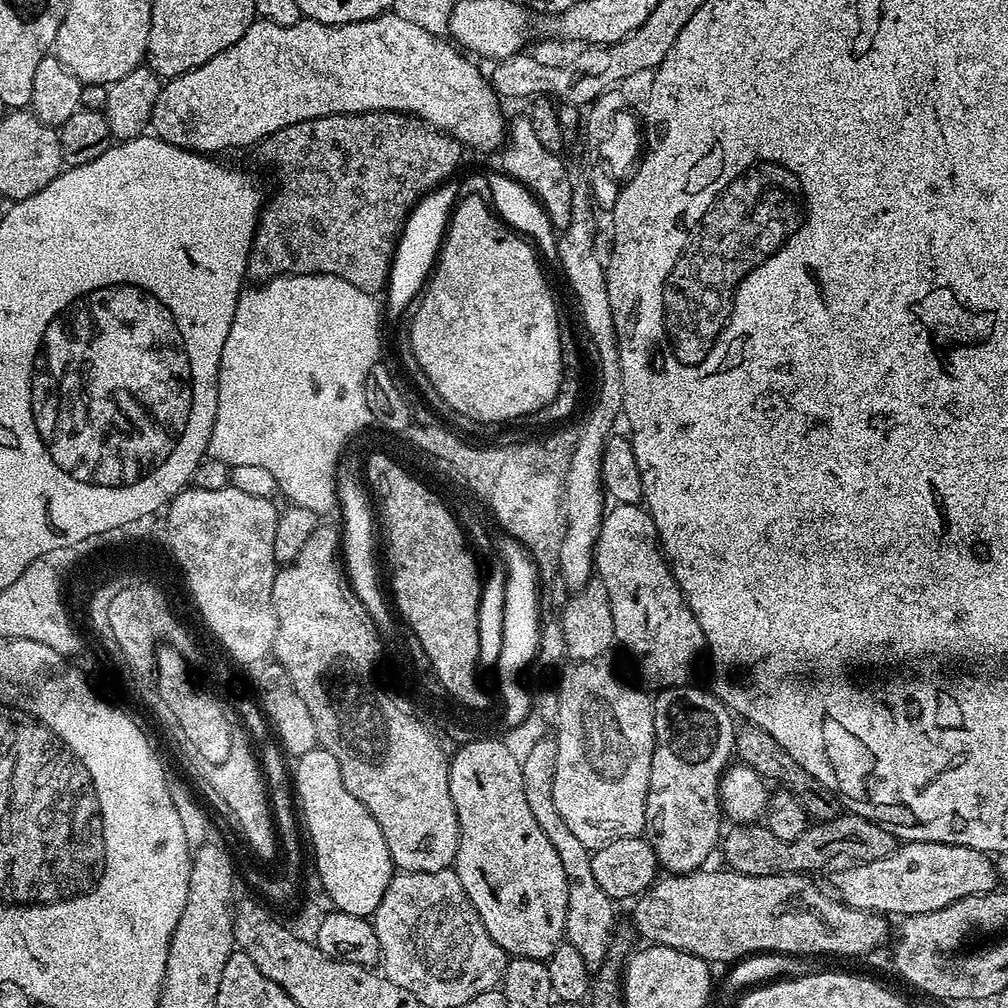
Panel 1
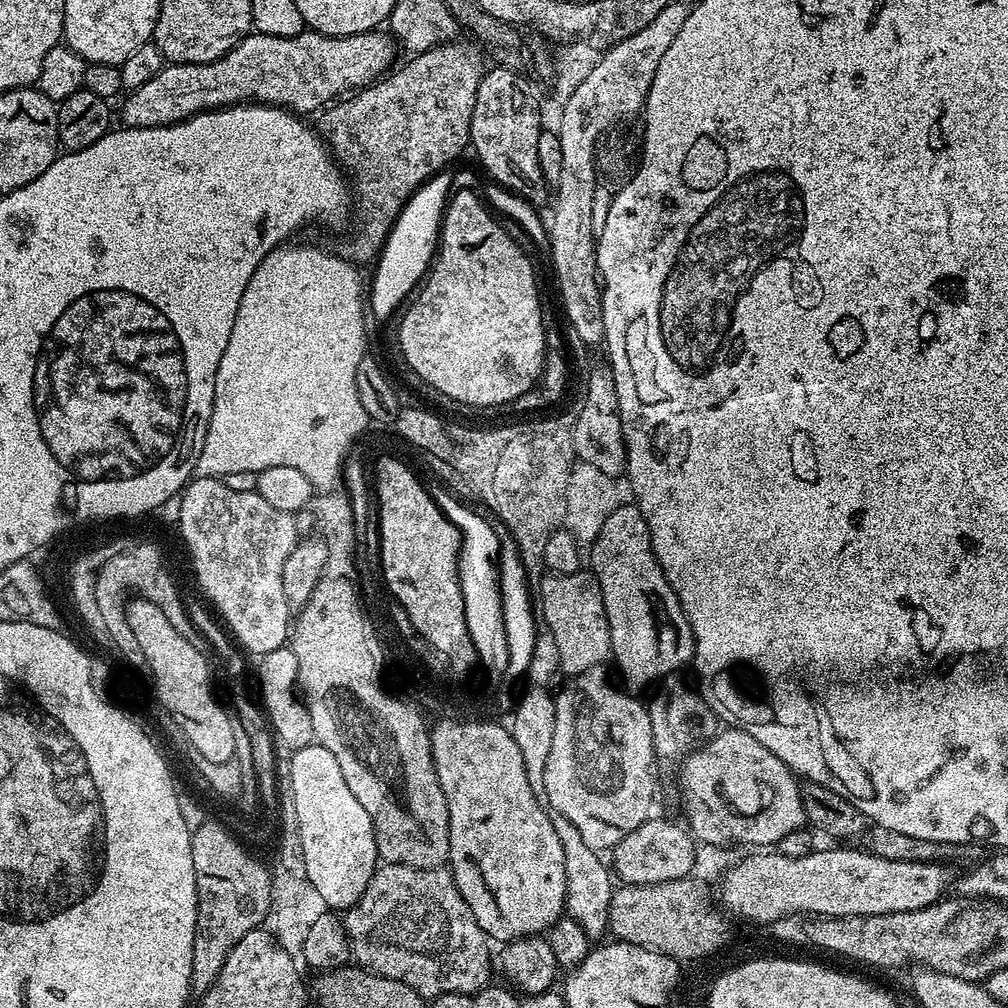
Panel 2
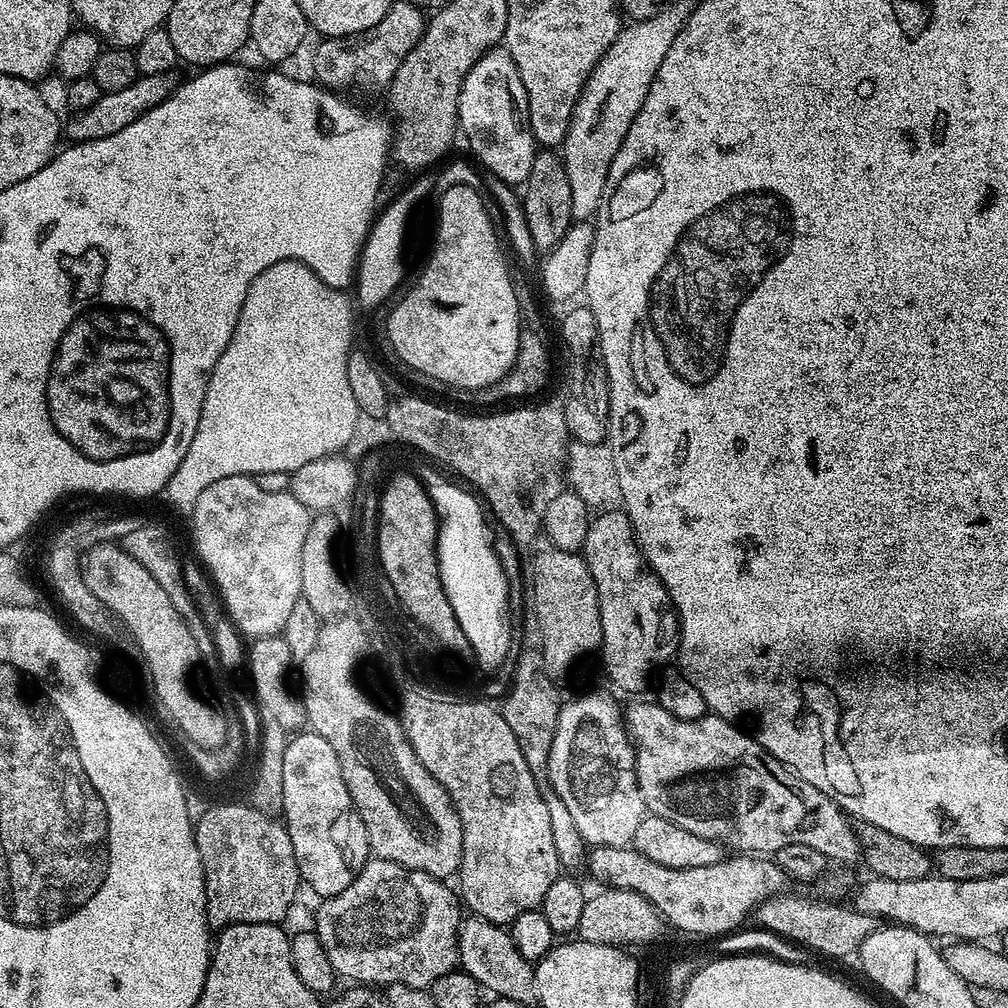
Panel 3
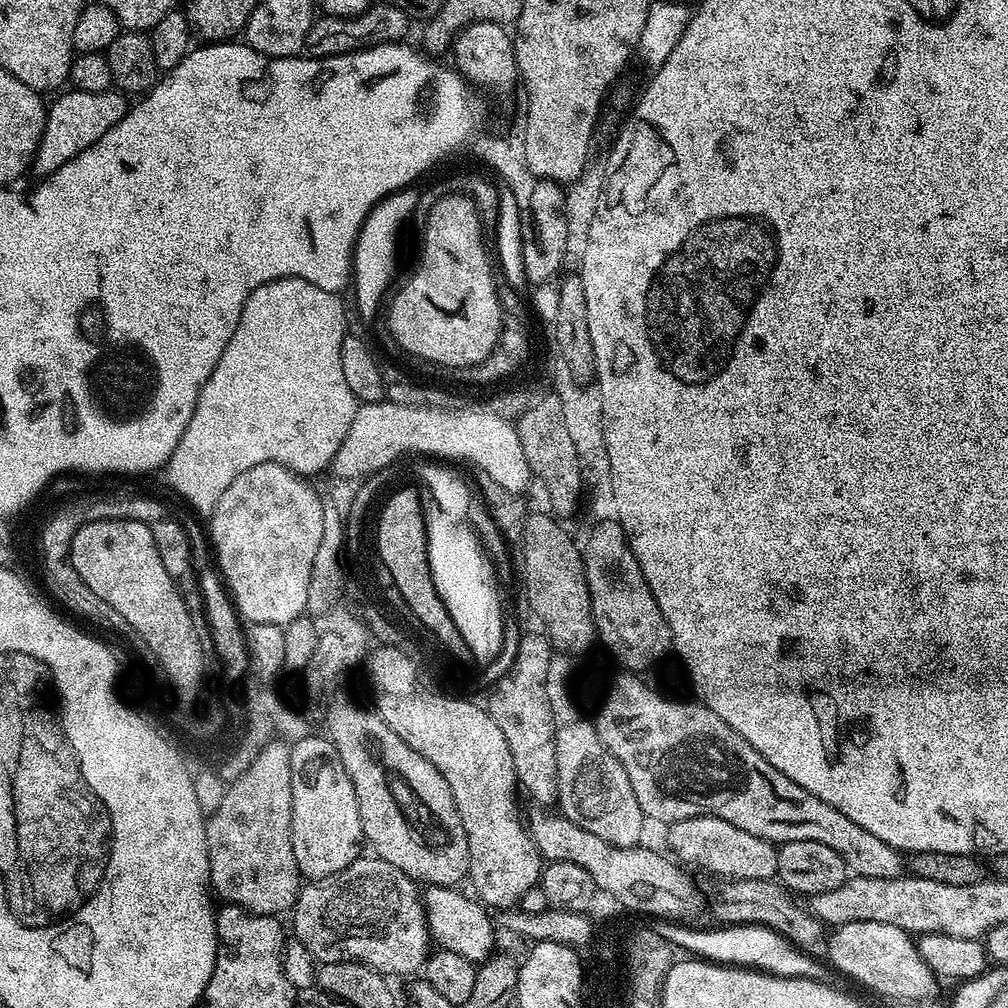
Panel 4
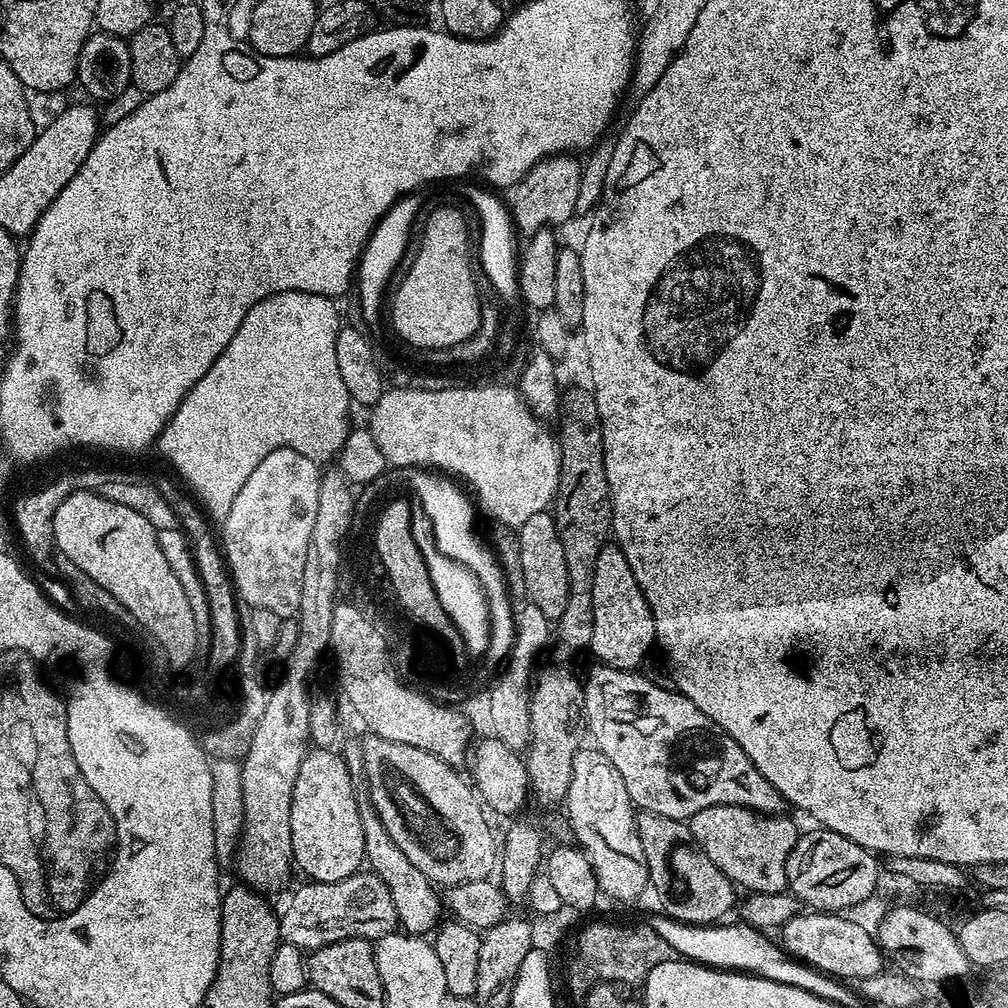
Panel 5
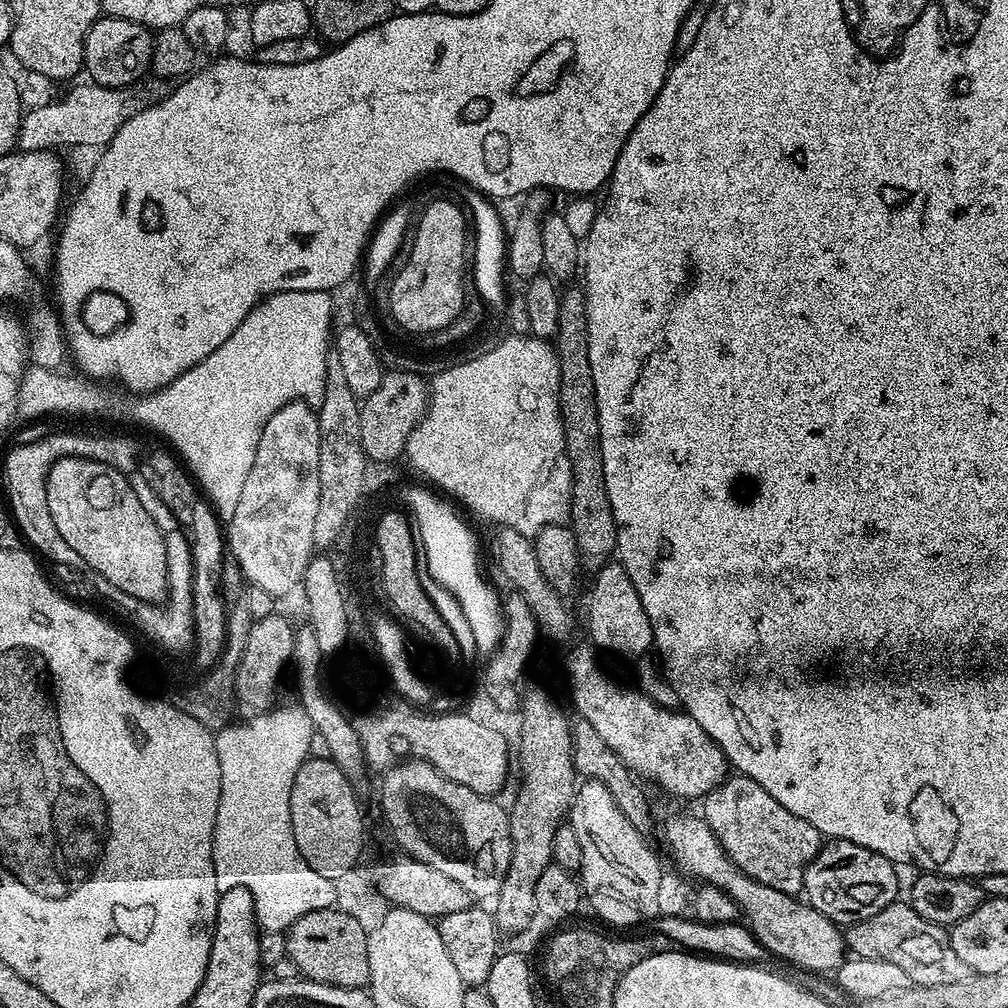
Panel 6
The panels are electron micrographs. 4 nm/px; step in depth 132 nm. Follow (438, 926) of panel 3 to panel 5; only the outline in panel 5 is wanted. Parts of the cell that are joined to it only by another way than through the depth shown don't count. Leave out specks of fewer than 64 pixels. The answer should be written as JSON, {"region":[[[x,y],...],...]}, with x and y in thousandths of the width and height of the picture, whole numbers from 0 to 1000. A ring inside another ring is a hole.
{"region":[[[368,863],[352,865],[339,875],[314,877],[302,875],[302,878],[290,889],[278,910],[278,933],[291,937],[299,942],[318,940],[336,933],[355,931],[374,934],[385,925],[394,924],[395,914],[391,895],[383,875]]]}

